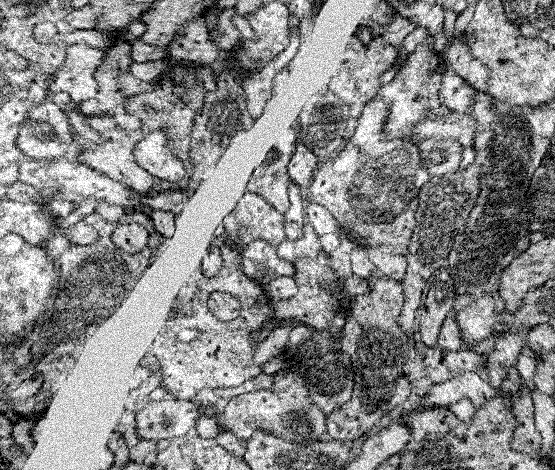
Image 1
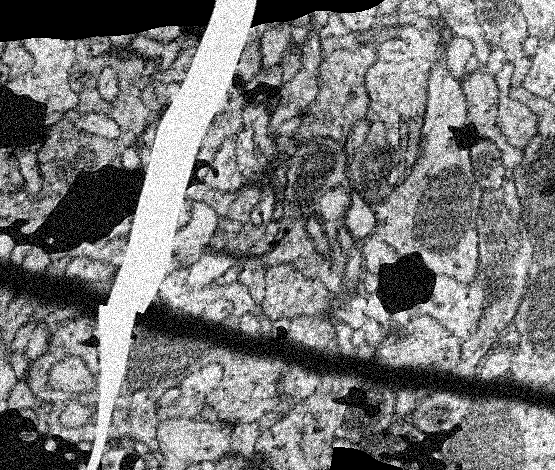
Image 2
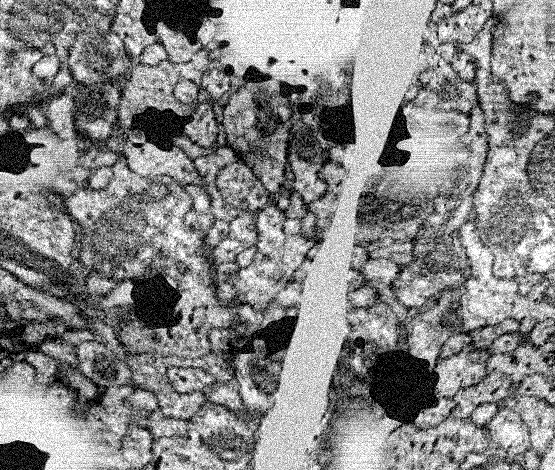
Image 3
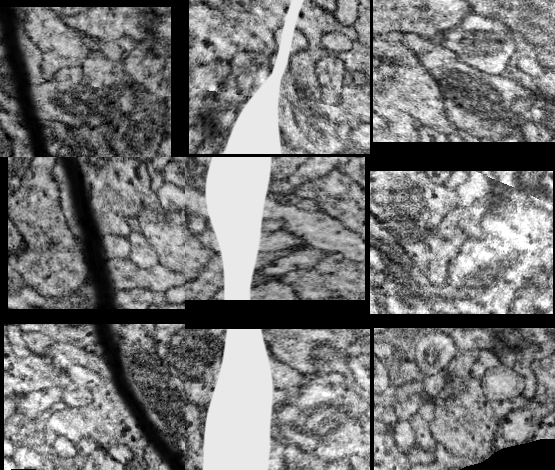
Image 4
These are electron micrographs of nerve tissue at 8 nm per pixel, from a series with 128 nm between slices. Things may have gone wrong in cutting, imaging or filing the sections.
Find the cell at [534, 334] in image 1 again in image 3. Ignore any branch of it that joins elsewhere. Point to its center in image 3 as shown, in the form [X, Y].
[539, 335]

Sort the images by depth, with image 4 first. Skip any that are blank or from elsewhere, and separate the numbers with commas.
4, 3, 1, 2

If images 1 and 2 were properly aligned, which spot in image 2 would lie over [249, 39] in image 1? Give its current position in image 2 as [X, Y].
[335, 82]

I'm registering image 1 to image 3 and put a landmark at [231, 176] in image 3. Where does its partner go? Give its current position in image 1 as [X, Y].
[245, 207]

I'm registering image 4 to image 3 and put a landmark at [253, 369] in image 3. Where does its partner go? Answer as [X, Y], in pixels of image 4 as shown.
[204, 352]

